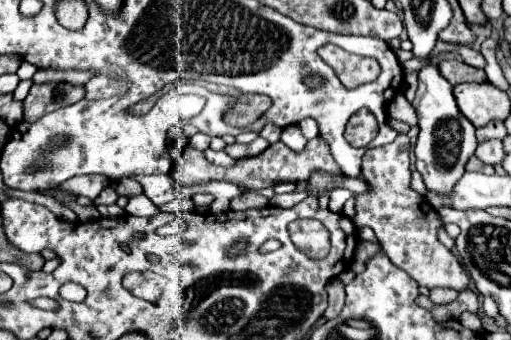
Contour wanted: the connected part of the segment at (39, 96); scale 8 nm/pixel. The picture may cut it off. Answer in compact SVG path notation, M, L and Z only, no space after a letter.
M65 82L31 86L27 98L23 100L23 120L35 122L43 114L49 114L57 108L79 102L83 96L85 96L83 86L73 86L73 84L65 84Z

